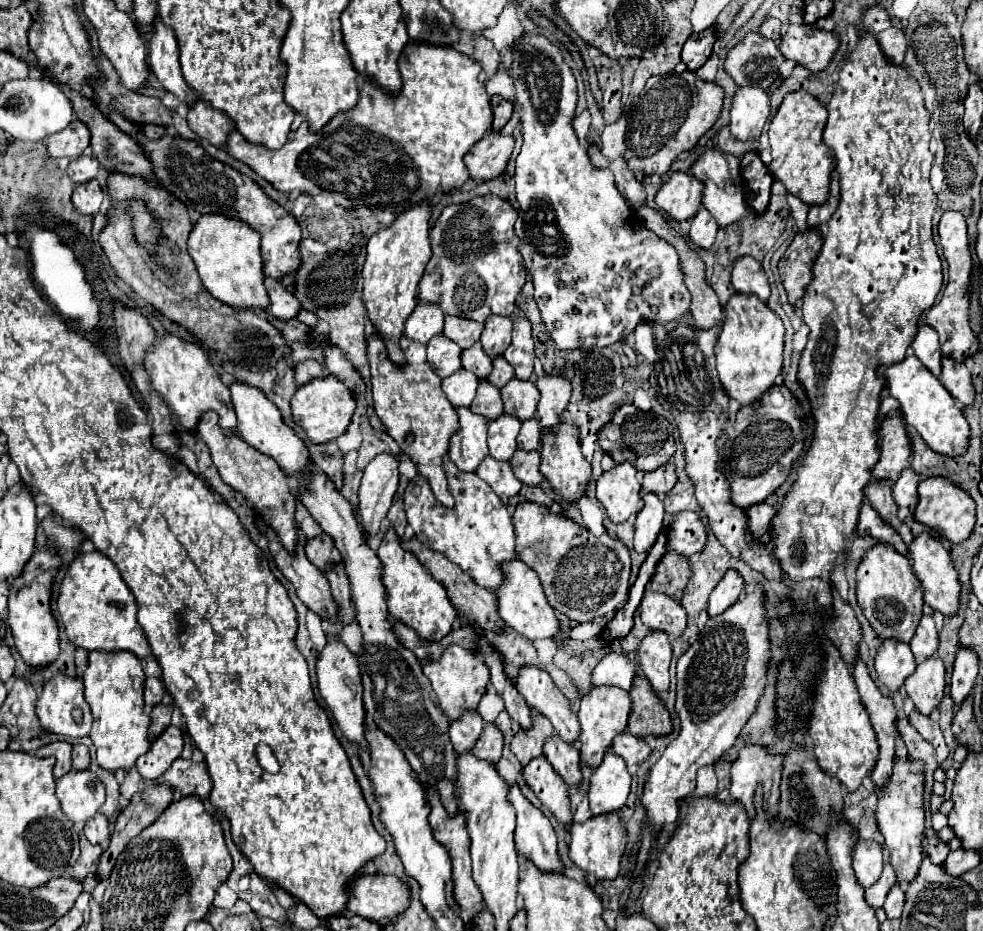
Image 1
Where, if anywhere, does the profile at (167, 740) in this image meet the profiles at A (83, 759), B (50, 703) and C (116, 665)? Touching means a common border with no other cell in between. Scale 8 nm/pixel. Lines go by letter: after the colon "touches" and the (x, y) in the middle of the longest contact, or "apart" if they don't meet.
A: apart
B: apart
C: touches (142, 754)

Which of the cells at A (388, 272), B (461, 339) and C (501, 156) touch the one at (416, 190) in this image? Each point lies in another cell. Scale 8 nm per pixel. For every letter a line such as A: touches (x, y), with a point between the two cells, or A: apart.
A: touches (413, 204)
B: apart
C: touches (468, 150)

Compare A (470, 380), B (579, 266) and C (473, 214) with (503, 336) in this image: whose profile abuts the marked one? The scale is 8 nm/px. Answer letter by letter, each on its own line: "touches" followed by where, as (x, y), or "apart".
A: apart
B: apart
C: touches (497, 314)

